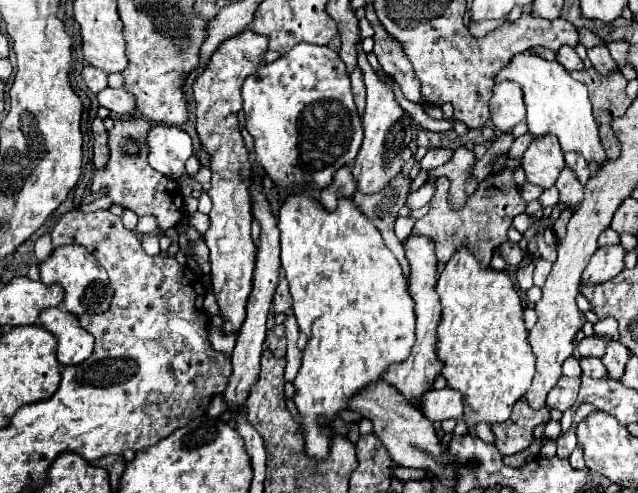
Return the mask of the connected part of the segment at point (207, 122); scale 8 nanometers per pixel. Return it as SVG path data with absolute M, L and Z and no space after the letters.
M250 29L226 39L212 55L204 71L196 77L192 91L196 99L196 131L204 151L210 155L212 181L208 197L212 199L210 227L204 233L204 243L210 249L212 287L220 313L224 317L224 333L236 333L246 317L246 301L252 291L252 273L256 263L256 245L250 237L252 199L250 187L254 183L254 169L248 159L248 149L240 135L238 111L242 109L242 83L248 75L258 71L264 53L268 51L268 37Z

